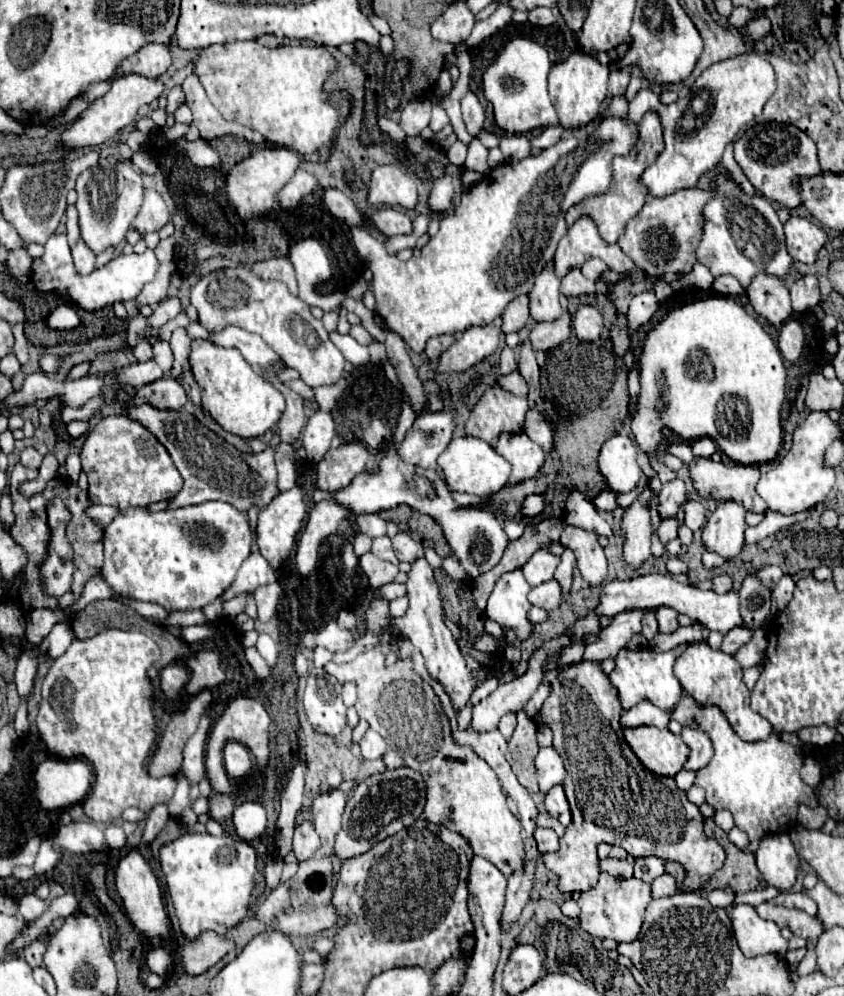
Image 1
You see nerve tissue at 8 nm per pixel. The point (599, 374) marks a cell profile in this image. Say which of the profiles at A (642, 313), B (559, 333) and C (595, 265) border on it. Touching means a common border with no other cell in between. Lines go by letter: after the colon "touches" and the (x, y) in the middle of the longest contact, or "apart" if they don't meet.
A: apart
B: touches (560, 343)
C: apart

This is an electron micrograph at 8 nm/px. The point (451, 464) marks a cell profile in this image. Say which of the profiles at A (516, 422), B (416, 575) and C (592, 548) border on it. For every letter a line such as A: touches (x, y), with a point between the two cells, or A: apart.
A: touches (480, 438)
B: apart
C: apart

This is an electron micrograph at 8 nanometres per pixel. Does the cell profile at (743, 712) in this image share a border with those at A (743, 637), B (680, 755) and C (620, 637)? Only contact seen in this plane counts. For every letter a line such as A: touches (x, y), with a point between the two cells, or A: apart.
A: touches (727, 652)
B: apart
C: apart

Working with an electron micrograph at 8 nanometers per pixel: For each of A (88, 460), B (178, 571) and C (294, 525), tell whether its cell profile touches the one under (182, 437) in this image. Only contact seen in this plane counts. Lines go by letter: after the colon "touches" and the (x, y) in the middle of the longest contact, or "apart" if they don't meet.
A: touches (162, 446)
B: touches (209, 500)
C: touches (270, 503)

